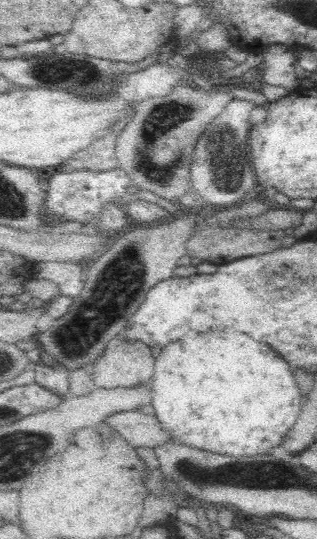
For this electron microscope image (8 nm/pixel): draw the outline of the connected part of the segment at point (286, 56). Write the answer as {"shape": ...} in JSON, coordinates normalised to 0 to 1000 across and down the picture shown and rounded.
{"shape":[[[858,82],[823,91],[830,115],[839,119],[833,128],[830,154],[855,160],[899,161],[912,169],[931,169],[950,156],[934,152],[946,132],[934,128],[931,96],[909,91],[909,85],[890,82]]]}

